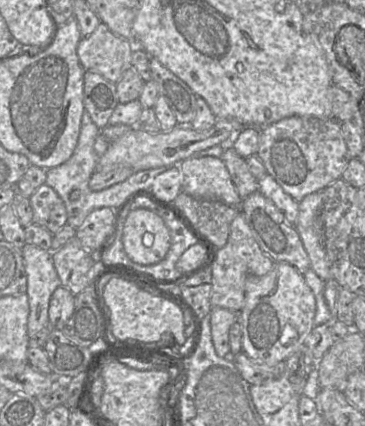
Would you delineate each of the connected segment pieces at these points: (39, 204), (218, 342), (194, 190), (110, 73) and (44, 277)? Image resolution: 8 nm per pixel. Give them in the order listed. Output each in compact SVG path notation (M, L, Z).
M43 184L29 199L33 209L33 223L45 227L52 234L67 224L65 204L52 187Z
M214 307L209 315L213 345L217 354L226 360L233 358L229 343L229 330L238 317L240 319L240 312L220 307Z
M217 157L188 158L179 164L183 191L199 199L241 207L239 195L225 162Z
M101 23L93 33L82 37L77 46L77 56L85 71L97 72L117 83L131 68L131 55L135 48L132 40L118 36Z
M30 243L21 247L27 275L27 290L30 312L37 321L37 330L50 326L49 302L61 281L54 267L52 251L41 249Z

